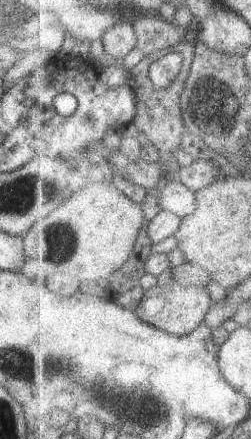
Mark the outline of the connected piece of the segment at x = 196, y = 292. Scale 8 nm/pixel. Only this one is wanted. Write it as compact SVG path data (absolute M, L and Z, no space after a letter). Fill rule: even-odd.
M160 285L152 286L146 290L144 299L136 313L149 324L159 327L164 331L187 336L194 333L200 325L205 322L208 312L214 306L214 299L207 287L174 285L166 287Z

